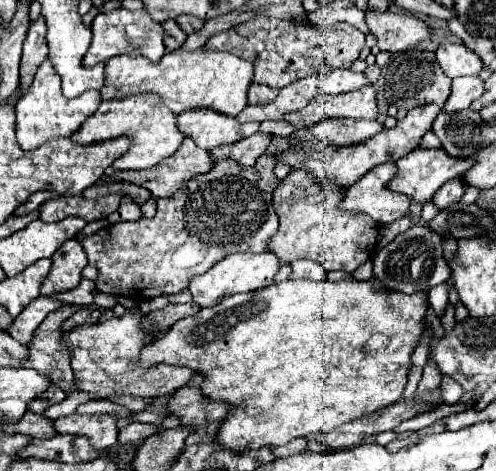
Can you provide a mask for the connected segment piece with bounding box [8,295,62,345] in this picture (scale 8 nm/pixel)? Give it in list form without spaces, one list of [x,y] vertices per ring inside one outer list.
[[[38,297],[34,299],[12,323],[12,329],[8,329],[8,333],[18,339],[22,345],[28,345],[34,337],[34,331],[36,327],[44,321],[44,317],[50,313],[50,311],[56,311],[58,307],[62,307],[62,303],[58,299],[52,299],[52,297]]]

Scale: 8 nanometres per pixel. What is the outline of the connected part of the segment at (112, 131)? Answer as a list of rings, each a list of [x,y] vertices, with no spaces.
[[[136,95],[122,101],[102,101],[98,111],[88,117],[80,131],[76,131],[70,139],[76,139],[76,143],[100,143],[104,139],[116,139],[122,135],[130,137],[132,145],[120,159],[114,161],[112,167],[116,171],[154,167],[156,163],[170,157],[184,141],[184,135],[176,127],[176,115],[160,105],[160,97],[156,95]]]

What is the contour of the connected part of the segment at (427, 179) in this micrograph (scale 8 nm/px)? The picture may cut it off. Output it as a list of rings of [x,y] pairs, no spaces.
[[[414,149],[412,153],[408,153],[400,161],[396,161],[396,167],[398,167],[398,173],[396,173],[396,177],[392,181],[388,181],[388,189],[410,197],[414,203],[424,203],[424,201],[430,201],[432,195],[446,181],[456,179],[464,171],[468,171],[472,167],[472,161],[454,159],[444,149]]]

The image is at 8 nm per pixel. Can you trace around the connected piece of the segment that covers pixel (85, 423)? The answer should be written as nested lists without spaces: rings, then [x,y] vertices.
[[[66,415],[54,421],[56,433],[82,435],[92,441],[92,449],[108,449],[118,441],[116,417],[112,415]]]

